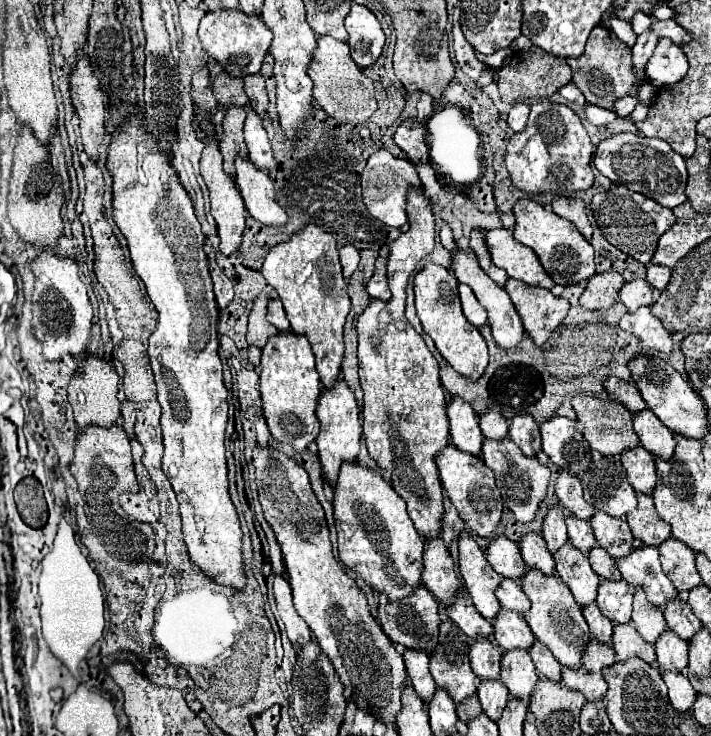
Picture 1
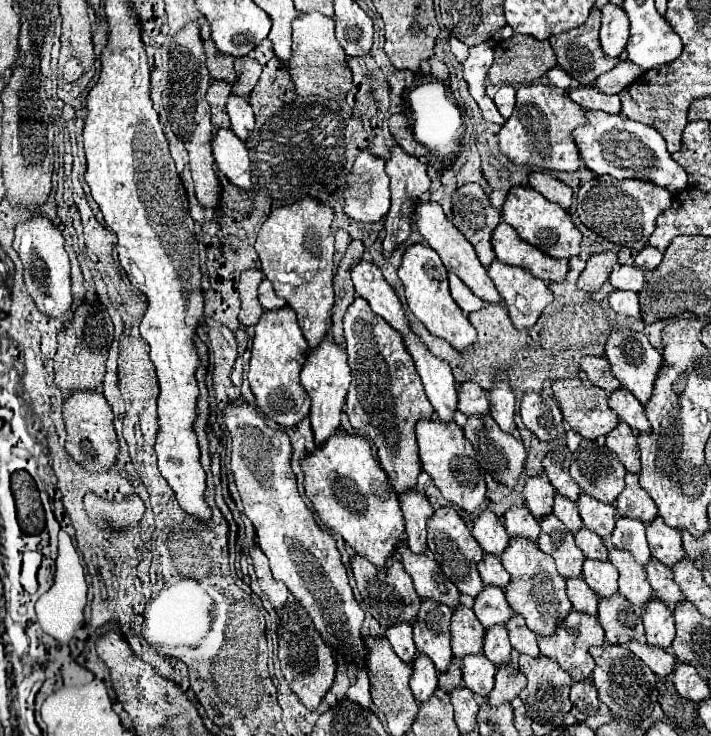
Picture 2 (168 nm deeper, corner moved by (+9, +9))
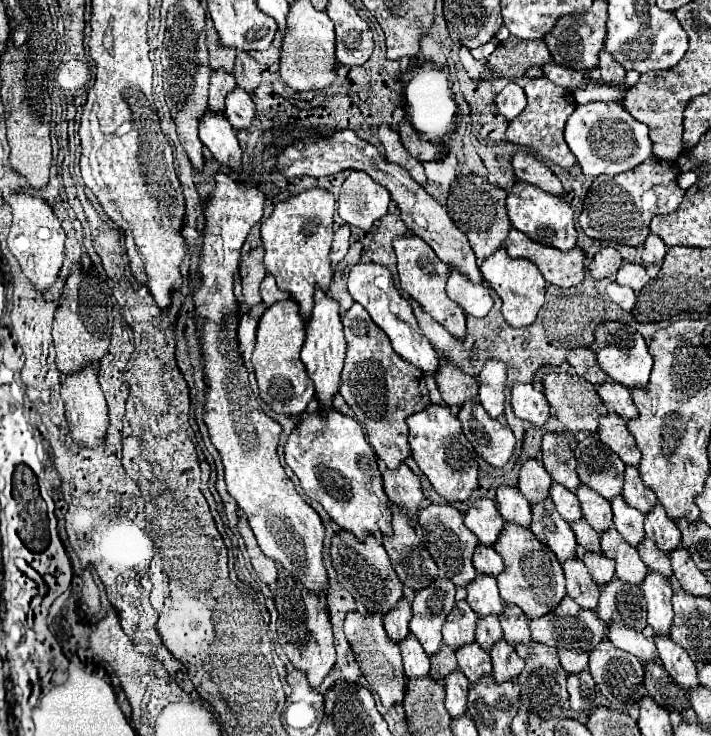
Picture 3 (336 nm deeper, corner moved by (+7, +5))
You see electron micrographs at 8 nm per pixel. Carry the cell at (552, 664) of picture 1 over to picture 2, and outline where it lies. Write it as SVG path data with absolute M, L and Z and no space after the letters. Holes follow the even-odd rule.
M515 614L513 618L509 618L509 622L505 624L507 632L509 632L509 642L513 644L513 648L521 654L529 654L533 658L539 656L539 648L537 648L537 636L525 626L525 620Z

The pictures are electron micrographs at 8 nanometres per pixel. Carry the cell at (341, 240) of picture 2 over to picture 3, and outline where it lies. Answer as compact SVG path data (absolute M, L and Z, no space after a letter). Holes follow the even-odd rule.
M343 224L343 226L337 226L335 228L335 238L333 238L333 248L331 248L331 262L333 262L333 266L337 264L337 262L341 262L343 260L343 256L347 254L347 250L349 250L349 226L347 224Z

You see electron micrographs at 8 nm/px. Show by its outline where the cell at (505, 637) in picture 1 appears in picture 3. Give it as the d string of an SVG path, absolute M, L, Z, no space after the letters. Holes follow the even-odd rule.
M477 574L475 582L467 586L467 604L479 614L479 618L485 618L489 614L503 614L505 602L499 596L497 580L491 576Z

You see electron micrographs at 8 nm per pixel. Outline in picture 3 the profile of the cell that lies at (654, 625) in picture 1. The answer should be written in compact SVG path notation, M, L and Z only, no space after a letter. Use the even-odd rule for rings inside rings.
M615 528L601 534L601 548L603 548L607 558L615 560L617 578L621 582L631 584L631 586L641 586L643 584L649 570L643 564L643 560L639 558L639 552L633 546L629 546Z

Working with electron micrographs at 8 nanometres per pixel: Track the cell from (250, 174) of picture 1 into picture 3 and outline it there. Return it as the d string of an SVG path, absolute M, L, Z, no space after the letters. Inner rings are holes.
M207 110L199 124L199 138L219 164L233 172L241 168L243 150L237 142L237 132L223 114L211 114Z

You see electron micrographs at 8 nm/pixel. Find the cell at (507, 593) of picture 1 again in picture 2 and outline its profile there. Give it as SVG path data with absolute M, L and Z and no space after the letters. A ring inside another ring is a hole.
M483 554L483 560L477 564L477 570L485 584L499 586L499 588L505 588L509 584L509 572L503 568L499 556Z

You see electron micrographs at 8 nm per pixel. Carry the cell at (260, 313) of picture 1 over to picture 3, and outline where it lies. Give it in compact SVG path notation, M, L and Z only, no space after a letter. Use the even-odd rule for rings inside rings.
M259 244L257 248L253 248L243 260L241 260L241 284L243 284L243 302L247 308L255 308L261 304L261 296L259 296L259 284L265 278L265 266L263 266L263 246Z

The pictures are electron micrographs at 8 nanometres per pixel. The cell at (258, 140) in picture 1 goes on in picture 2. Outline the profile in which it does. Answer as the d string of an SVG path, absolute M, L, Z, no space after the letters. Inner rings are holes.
M231 94L227 100L227 112L231 118L231 130L241 138L247 140L249 132L255 126L255 116L253 116L253 108L249 106L249 102L241 96Z

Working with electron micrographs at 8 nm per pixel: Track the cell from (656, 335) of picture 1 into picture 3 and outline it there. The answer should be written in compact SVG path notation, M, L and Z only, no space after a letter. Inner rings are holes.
M611 282L611 284L607 286L607 294L609 294L609 298L611 298L615 304L619 304L619 306L621 306L623 310L627 310L627 312L631 312L631 310L635 308L637 298L635 298L635 292L633 292L631 288L619 286L617 282Z

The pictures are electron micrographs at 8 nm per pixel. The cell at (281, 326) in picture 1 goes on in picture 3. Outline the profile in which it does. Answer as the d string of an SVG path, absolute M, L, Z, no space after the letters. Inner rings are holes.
M267 274L265 280L263 280L263 284L261 284L261 298L263 298L265 306L273 306L275 302L287 300L289 294L283 292L283 290L279 290L279 288L275 286L275 278L273 278L271 274Z

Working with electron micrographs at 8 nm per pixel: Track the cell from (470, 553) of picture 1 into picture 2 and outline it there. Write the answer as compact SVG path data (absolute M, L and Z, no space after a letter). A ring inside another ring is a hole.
M441 506L433 512L433 516L429 518L429 528L427 528L427 550L429 554L433 554L433 558L439 562L441 570L445 572L445 576L457 586L457 590L461 594L469 594L469 596L477 596L481 592L481 578L477 572L477 562L483 558L483 550L477 544L477 540L471 536L467 524L463 522L463 518L451 508L451 506Z

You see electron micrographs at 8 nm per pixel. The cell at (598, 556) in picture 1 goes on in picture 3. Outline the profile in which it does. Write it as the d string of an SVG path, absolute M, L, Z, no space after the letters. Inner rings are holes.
M579 520L579 522L573 524L571 528L573 528L575 536L577 536L577 544L579 544L579 546L583 546L585 550L595 552L595 554L601 554L601 552L603 552L603 550L601 550L601 542L599 542L601 536L599 536L595 530L591 530L591 528L587 526L587 522Z

